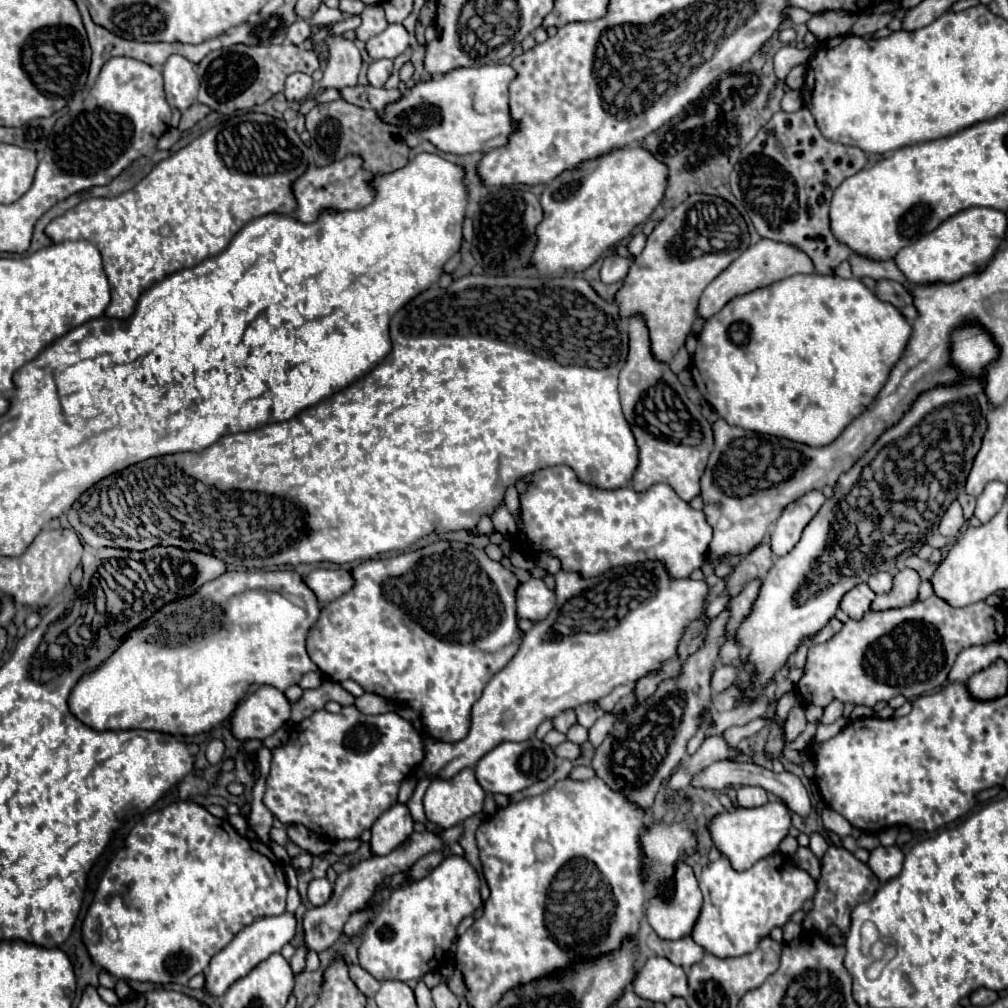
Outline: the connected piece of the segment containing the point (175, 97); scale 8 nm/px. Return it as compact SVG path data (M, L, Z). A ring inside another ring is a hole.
M179 54L169 56L169 60L163 66L163 78L169 106L179 108L183 112L197 100L199 76L195 72L195 64L187 58Z

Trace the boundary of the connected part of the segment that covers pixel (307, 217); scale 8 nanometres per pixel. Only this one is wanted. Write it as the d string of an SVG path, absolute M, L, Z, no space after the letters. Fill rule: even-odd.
M347 156L339 162L333 162L331 166L317 168L309 166L309 170L293 184L293 192L297 198L297 218L301 222L313 222L321 214L323 208L333 208L333 210L355 210L367 206L375 192L369 186L369 180L373 178L371 172L361 168L361 158L359 156Z

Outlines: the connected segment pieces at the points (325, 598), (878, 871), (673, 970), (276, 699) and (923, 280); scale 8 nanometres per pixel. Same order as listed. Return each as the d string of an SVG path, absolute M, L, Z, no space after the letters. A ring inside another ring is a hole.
M315 568L311 574L305 576L305 582L317 594L321 604L329 604L349 592L349 588L353 588L353 576L349 570L343 568Z
M877 846L875 850L871 850L871 858L867 864L881 882L887 882L901 872L903 852L897 846Z
M661 956L647 958L633 980L633 990L641 998L663 1004L667 1004L675 996L685 998L689 994L685 970Z
M261 686L233 712L233 736L237 740L263 740L289 720L289 710L291 702L281 690Z
M967 208L945 220L939 228L935 228L915 244L901 248L901 252L897 252L893 260L909 284L951 284L987 264L1005 238L1005 232L1007 216L1003 212L993 208Z

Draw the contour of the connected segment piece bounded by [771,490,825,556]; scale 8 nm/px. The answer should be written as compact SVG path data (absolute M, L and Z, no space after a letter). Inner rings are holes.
M813 490L783 510L771 528L771 548L777 556L785 556L799 542L803 528L813 520L823 502L823 492Z

